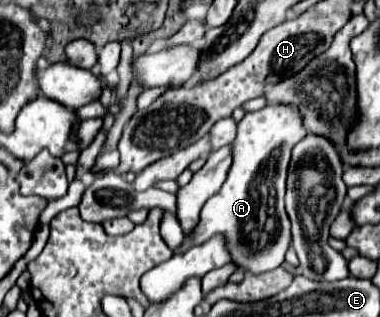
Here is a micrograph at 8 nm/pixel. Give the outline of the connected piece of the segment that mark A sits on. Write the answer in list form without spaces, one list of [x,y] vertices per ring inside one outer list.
[[[270,103],[260,111],[246,113],[246,117],[238,123],[238,137],[232,145],[232,167],[228,171],[228,179],[224,181],[222,189],[212,195],[200,213],[200,223],[196,225],[194,233],[184,239],[182,247],[176,253],[184,253],[186,249],[204,243],[216,233],[222,233],[228,241],[228,249],[232,253],[232,261],[248,271],[248,273],[264,273],[276,269],[284,261],[284,253],[290,245],[290,219],[284,211],[284,191],[286,191],[286,173],[290,163],[292,147],[306,137],[306,129],[302,125],[302,113],[296,105],[284,103]]]

